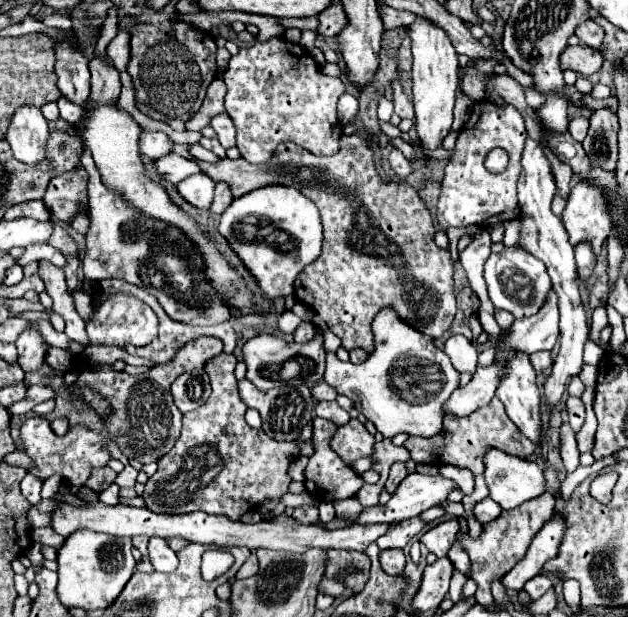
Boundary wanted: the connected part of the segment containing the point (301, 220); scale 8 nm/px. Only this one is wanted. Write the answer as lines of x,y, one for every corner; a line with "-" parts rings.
269,185
235,199
223,211
217,229
271,301
291,295
297,275
321,253
323,228
319,209
293,187

